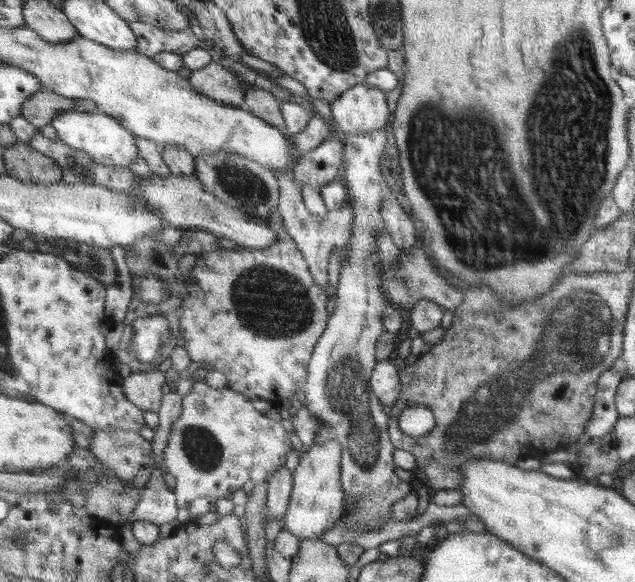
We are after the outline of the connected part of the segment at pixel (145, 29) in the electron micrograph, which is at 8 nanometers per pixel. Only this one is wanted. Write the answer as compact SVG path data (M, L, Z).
M130 22L130 25L138 34L138 52L148 57L154 58L162 52L183 55L200 46L200 40L190 27L180 31L154 26L150 22Z

